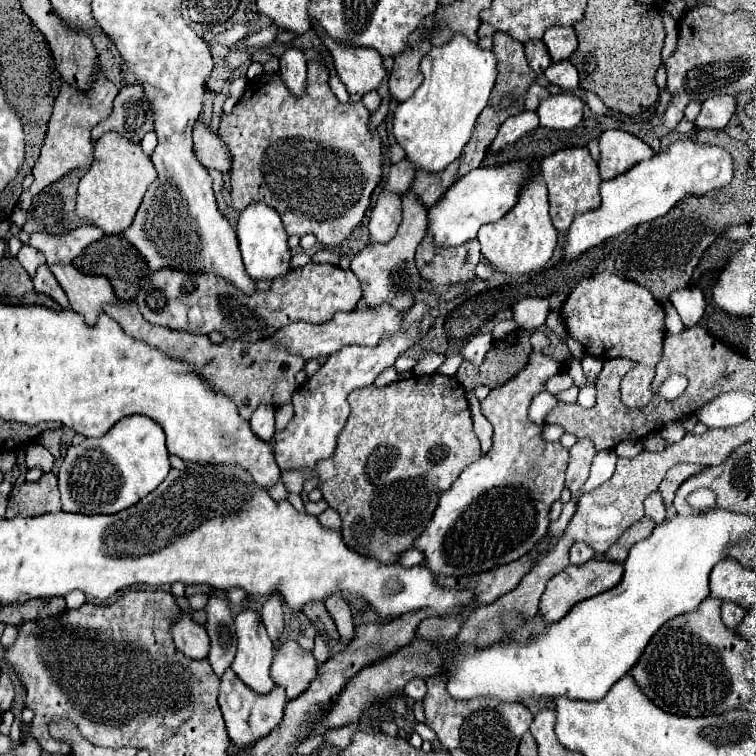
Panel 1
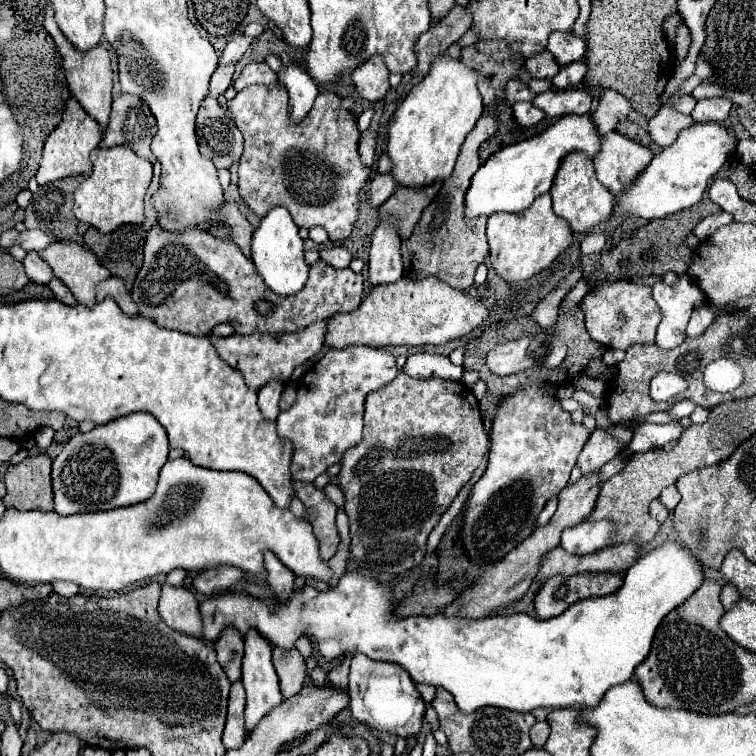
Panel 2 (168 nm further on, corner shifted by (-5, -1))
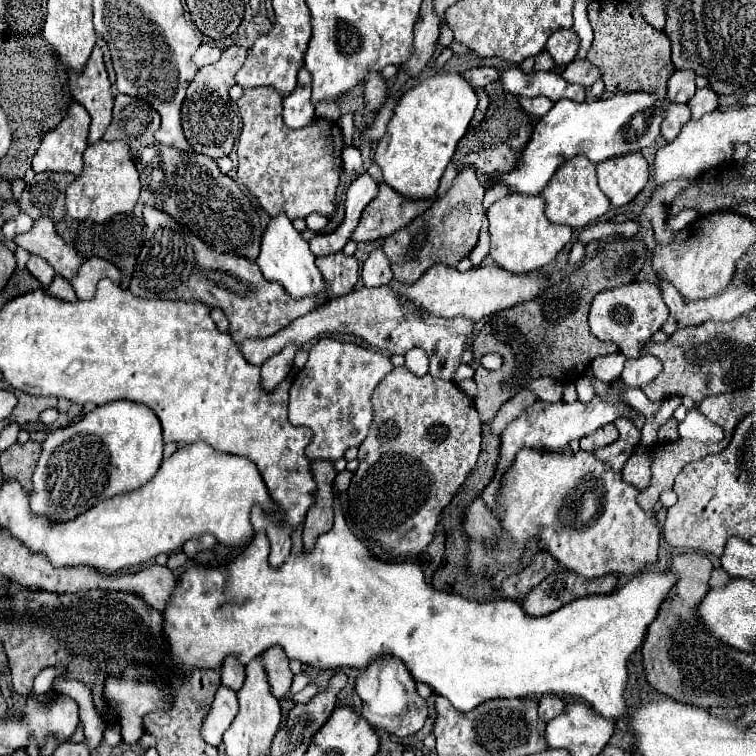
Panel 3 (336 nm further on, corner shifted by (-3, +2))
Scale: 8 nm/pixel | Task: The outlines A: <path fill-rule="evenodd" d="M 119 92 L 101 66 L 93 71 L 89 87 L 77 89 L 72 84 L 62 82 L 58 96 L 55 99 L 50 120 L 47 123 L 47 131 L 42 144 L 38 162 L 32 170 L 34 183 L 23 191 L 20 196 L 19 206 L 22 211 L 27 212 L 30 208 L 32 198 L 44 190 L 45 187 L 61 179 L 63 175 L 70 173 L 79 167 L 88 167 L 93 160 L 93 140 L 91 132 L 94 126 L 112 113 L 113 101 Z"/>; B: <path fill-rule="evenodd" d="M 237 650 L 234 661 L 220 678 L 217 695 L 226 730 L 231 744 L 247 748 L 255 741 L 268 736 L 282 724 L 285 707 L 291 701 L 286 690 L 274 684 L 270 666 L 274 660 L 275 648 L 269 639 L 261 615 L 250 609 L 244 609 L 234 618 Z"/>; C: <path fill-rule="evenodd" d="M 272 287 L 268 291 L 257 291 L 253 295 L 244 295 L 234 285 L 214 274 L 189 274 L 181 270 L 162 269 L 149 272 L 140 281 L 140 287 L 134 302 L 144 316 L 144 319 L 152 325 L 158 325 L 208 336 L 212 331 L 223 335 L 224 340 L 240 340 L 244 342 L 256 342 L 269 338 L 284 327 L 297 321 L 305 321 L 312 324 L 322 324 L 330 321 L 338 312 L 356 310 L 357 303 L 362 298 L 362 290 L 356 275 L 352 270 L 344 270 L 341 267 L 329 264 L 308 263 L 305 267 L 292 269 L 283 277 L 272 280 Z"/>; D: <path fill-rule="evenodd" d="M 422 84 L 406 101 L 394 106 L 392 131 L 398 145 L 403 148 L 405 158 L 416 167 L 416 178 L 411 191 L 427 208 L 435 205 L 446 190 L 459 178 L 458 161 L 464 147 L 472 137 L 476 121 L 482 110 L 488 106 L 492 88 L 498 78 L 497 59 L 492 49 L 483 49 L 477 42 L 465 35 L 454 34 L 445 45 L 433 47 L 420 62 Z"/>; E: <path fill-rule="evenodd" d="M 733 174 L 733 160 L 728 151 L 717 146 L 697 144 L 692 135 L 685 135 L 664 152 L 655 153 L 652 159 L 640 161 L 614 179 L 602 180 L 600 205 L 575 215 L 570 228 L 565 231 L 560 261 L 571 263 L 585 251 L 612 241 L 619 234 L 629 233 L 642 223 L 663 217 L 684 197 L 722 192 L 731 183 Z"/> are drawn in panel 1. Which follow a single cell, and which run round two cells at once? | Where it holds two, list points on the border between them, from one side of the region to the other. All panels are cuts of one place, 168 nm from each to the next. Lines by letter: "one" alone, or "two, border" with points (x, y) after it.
A: one
B: two, border (228, 668), (256, 692), (265, 693), (275, 684)
C: one
D: two, border (457, 163), (453, 161), (438, 171), (417, 170)
E: one

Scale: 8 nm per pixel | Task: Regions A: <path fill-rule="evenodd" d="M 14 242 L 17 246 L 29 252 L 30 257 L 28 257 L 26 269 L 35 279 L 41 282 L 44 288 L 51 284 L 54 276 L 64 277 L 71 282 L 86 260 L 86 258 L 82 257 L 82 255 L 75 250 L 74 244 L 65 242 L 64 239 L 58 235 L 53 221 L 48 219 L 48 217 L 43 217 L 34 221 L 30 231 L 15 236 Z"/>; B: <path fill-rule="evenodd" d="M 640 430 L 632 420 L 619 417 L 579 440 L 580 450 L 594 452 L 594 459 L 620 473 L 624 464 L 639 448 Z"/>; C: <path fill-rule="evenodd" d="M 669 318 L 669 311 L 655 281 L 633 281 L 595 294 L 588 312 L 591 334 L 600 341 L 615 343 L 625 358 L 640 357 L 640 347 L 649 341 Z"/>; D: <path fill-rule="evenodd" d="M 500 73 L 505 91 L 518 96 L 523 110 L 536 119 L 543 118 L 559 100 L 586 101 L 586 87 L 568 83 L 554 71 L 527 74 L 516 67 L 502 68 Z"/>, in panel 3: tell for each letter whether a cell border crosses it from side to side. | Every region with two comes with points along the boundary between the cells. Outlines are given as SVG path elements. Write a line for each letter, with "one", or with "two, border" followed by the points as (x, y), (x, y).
A: two, border (30, 254), (38, 254), (53, 269), (56, 275)
B: two, border (614, 423), (618, 436), (613, 442), (598, 448), (594, 452)
C: one
D: two, border (518, 96), (533, 97), (542, 95), (546, 96), (553, 103)

